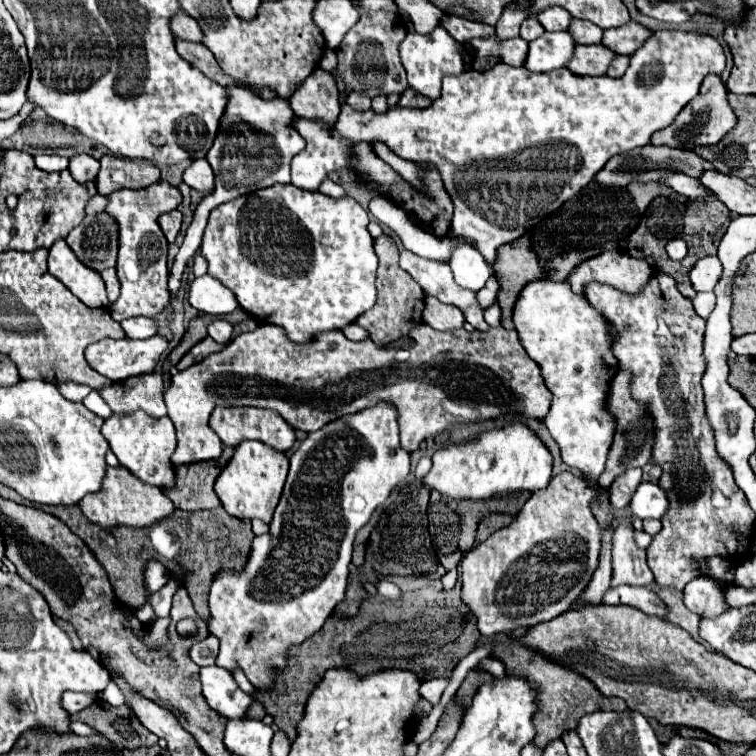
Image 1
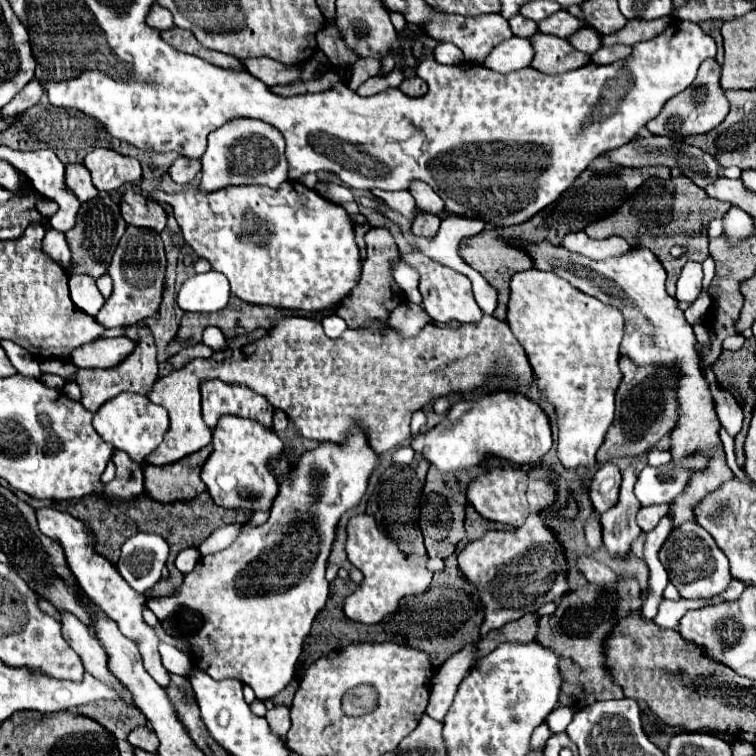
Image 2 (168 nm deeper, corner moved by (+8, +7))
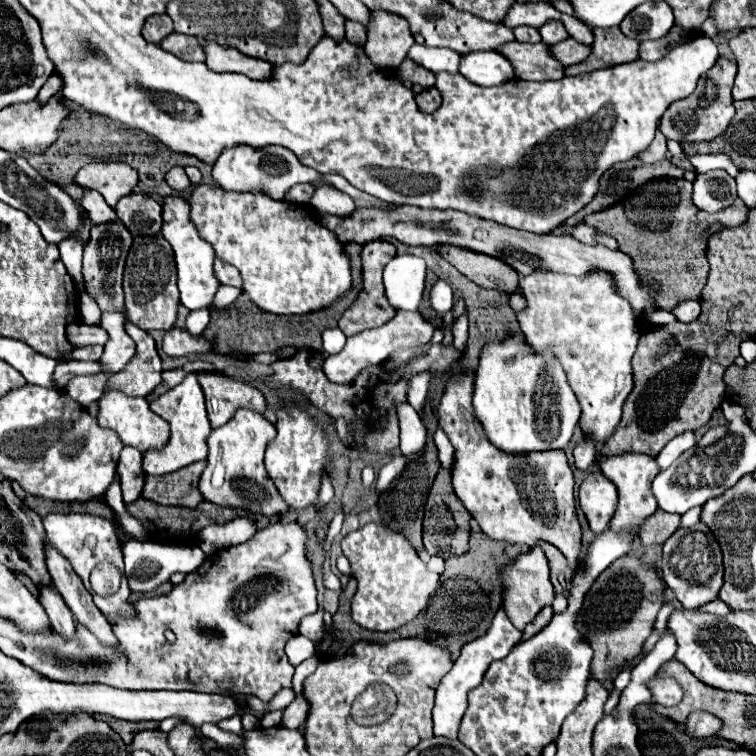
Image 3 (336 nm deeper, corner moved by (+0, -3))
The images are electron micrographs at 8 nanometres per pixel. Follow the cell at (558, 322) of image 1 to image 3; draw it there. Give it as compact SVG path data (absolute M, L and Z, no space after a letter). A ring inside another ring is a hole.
M591 268L583 278L551 270L537 270L529 276L519 276L519 290L527 298L527 308L517 314L521 332L525 334L529 344L533 344L533 348L553 348L557 352L557 358L567 372L569 384L581 404L581 430L603 444L603 440L607 440L615 432L621 420L623 402L633 388L631 358L637 348L639 330L631 304L617 292L611 276L599 268Z

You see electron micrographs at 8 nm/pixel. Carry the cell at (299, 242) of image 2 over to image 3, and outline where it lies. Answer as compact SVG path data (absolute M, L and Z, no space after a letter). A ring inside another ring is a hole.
M197 184L189 202L191 220L195 222L199 236L215 248L217 258L227 260L241 272L243 292L247 292L249 298L265 312L307 314L329 306L333 300L337 300L337 296L351 288L351 268L343 244L337 240L337 236L333 236L333 232L313 220L309 206L273 200L259 192L233 192L209 184Z

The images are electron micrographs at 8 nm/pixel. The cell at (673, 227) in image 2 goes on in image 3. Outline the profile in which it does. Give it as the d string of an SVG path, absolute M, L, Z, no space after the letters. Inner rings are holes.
M657 178L639 186L631 196L607 210L585 216L585 222L597 230L609 232L617 240L619 250L633 258L633 266L643 284L655 286L655 306L673 310L681 300L701 296L709 272L705 240L709 240L717 228L739 226L739 222L747 220L747 212L741 198L717 214L701 212L691 200L691 182L685 178Z

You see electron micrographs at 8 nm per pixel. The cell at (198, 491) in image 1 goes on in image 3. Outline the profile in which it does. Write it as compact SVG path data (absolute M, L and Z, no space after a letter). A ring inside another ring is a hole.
M193 462L171 474L153 476L153 478L147 476L141 496L157 504L195 508L199 502L203 502L203 496L197 488L203 468L205 462Z

